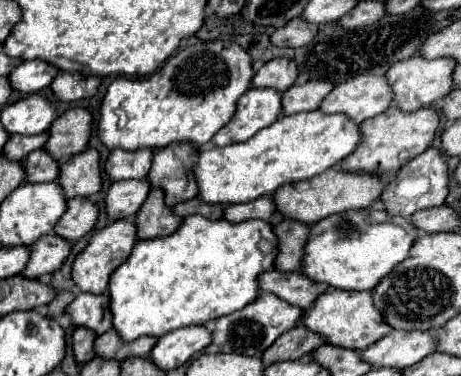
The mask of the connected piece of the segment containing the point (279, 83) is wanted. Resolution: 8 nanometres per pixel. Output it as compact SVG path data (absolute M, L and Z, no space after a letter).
M274 58L266 62L252 78L252 88L276 88L286 92L298 78L298 64L290 58Z

